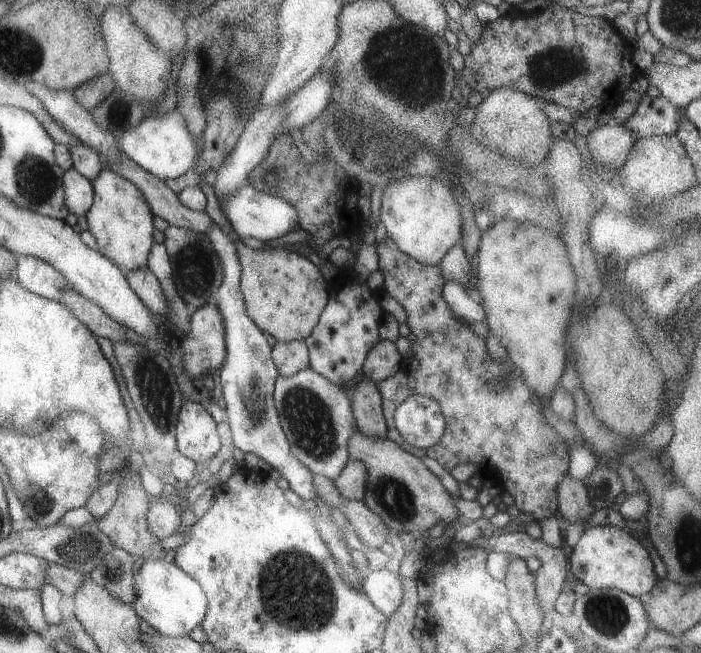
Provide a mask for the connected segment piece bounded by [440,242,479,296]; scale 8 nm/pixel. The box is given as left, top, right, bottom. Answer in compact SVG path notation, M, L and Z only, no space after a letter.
M462 242L448 251L440 268L446 283L454 281L467 289L467 293L476 296L479 285L475 265L474 262L469 262Z

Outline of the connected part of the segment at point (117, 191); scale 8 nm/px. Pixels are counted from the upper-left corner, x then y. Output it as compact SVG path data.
M104 166L102 172L92 180L95 200L86 214L89 231L96 238L99 252L124 271L147 266L150 250L155 244L154 215L140 190L130 180L116 175Z

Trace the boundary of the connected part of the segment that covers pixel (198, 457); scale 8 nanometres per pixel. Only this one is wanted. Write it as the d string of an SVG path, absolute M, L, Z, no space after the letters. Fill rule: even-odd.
M184 400L177 425L177 446L181 455L200 467L206 465L221 447L217 424L207 408Z

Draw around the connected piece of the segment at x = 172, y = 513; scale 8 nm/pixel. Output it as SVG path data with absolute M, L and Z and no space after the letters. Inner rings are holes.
M169 498L154 502L148 512L148 525L151 532L160 539L176 534L182 525L182 508L174 506Z

